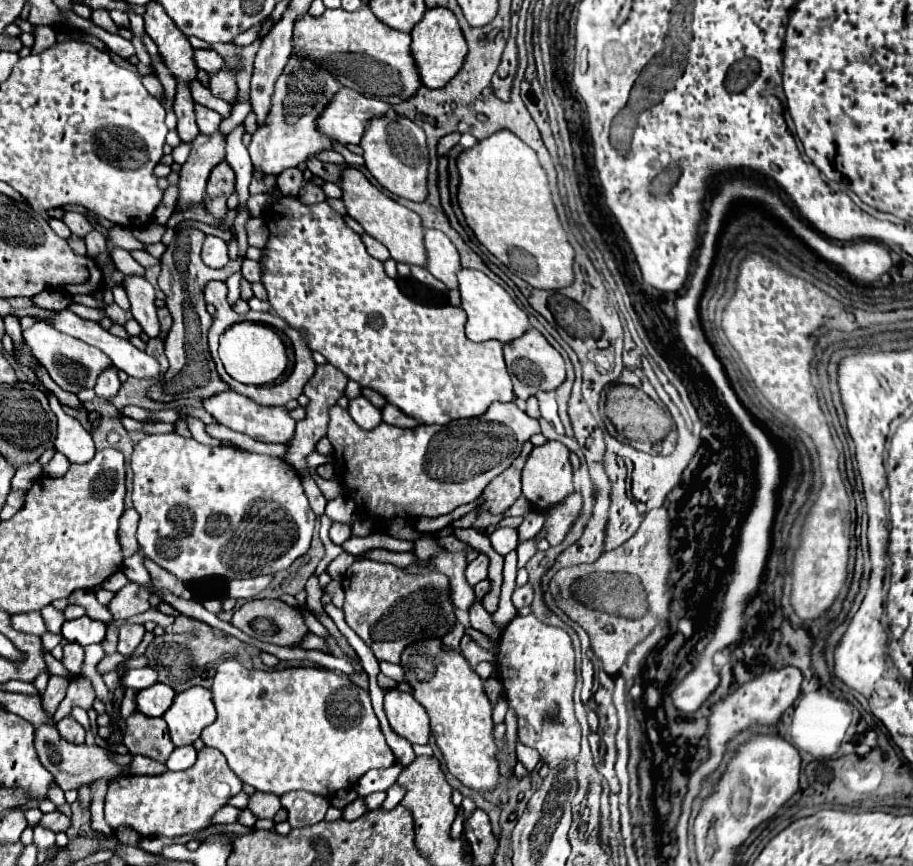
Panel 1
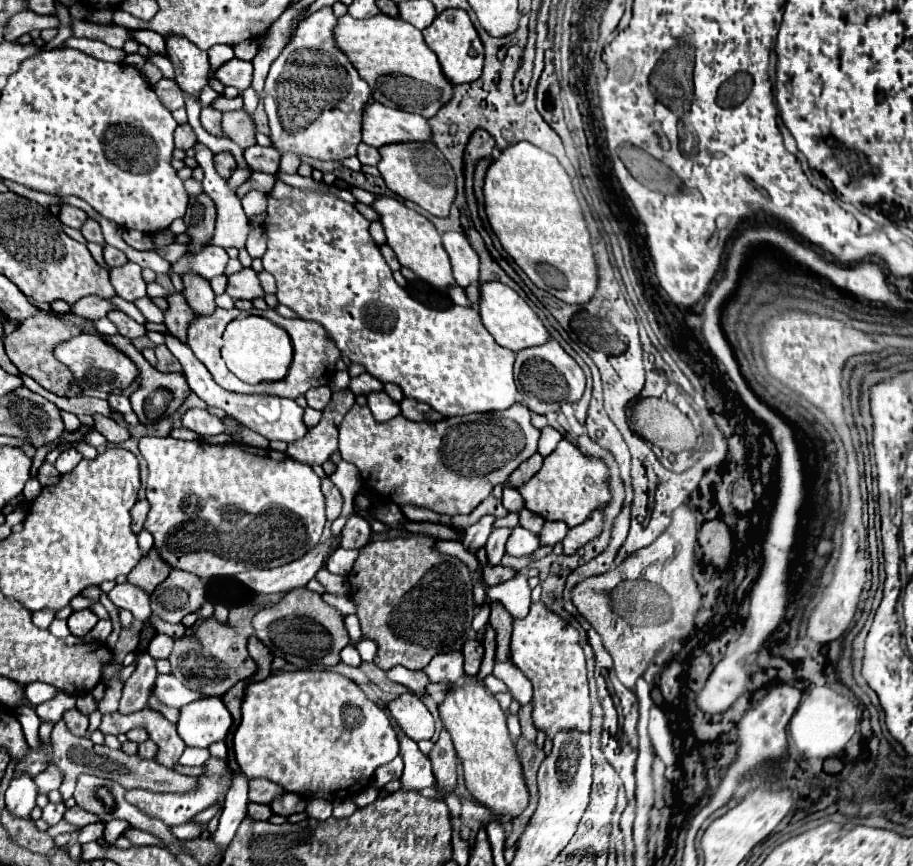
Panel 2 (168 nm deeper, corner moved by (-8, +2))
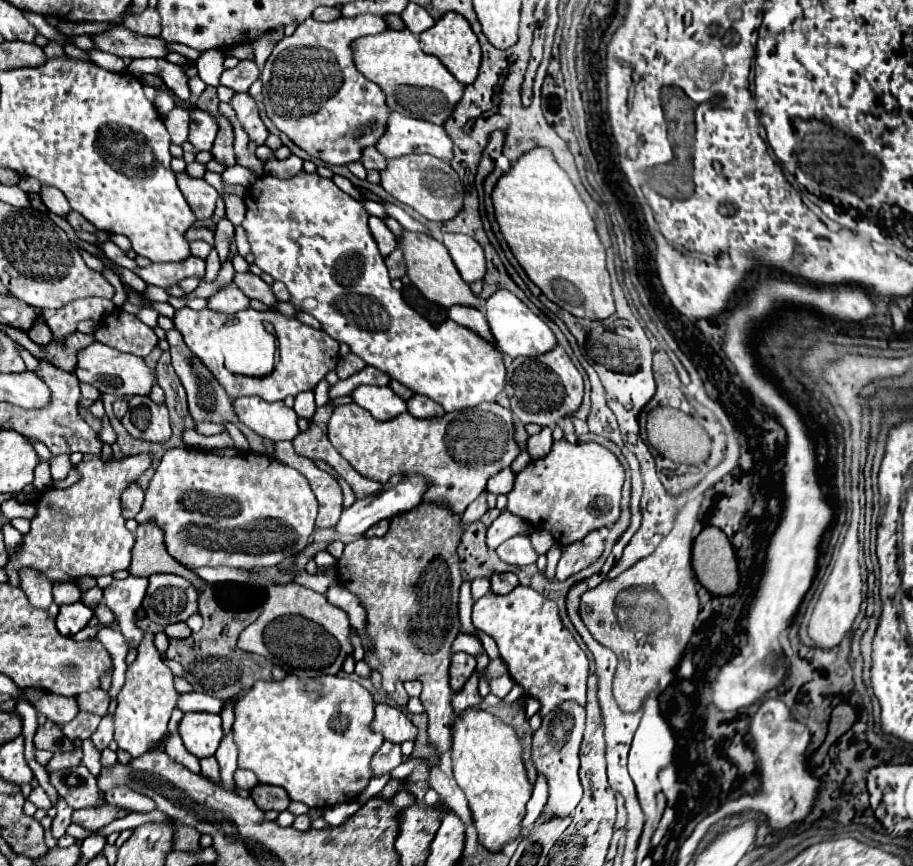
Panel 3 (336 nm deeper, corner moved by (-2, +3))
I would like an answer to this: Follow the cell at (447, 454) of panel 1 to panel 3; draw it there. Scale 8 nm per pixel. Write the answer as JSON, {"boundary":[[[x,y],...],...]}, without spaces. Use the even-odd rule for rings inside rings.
{"boundary":[[[356,403],[340,405],[328,421],[328,437],[336,451],[364,477],[388,483],[396,473],[418,473],[432,481],[424,501],[446,499],[461,520],[464,509],[486,489],[486,481],[508,467],[520,453],[514,443],[512,413],[498,403],[484,403],[442,417],[418,419],[402,413],[390,421],[376,421]]]}

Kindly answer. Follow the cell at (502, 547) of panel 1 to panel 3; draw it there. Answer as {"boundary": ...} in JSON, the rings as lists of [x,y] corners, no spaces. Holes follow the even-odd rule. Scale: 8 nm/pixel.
{"boundary":[[[520,535],[520,537],[512,537],[508,541],[504,541],[498,549],[496,549],[498,557],[510,565],[516,565],[516,567],[524,567],[524,565],[530,565],[530,563],[536,563],[538,559],[538,553],[534,551],[530,539],[526,535]]]}

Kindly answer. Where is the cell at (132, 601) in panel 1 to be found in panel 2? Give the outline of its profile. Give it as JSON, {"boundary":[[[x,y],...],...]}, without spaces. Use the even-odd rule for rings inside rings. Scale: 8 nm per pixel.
{"boundary":[[[152,550],[146,558],[142,558],[138,562],[138,566],[128,574],[128,582],[140,586],[142,590],[146,590],[148,594],[154,592],[154,588],[166,580],[166,576],[170,574],[170,566],[166,566],[166,562],[160,560],[160,556],[156,554],[156,550]]]}

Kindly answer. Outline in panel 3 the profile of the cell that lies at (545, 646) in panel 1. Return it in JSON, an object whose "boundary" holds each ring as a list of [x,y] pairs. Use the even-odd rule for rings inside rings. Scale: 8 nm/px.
{"boundary":[[[522,585],[508,595],[486,593],[474,601],[472,625],[496,641],[510,677],[524,687],[526,695],[540,701],[542,715],[554,711],[558,703],[568,699],[574,699],[580,705],[586,703],[588,657],[562,625],[554,601],[542,597],[532,587]]]}

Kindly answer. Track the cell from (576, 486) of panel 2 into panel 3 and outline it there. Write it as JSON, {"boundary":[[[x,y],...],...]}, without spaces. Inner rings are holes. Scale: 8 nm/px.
{"boundary":[[[560,439],[552,445],[552,451],[542,459],[532,459],[518,475],[514,489],[508,493],[508,511],[528,521],[534,529],[546,529],[558,541],[558,545],[566,547],[568,543],[582,541],[590,531],[612,527],[620,517],[620,499],[624,487],[624,467],[616,459],[616,455],[594,441],[584,443],[568,443]]]}

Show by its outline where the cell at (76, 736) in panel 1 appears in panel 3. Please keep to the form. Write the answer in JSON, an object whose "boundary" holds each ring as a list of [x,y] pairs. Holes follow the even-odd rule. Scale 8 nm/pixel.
{"boundary":[[[24,689],[24,697],[34,705],[38,715],[44,715],[46,719],[54,721],[56,725],[64,725],[72,721],[78,713],[76,699],[62,697],[48,693],[44,689]]]}

